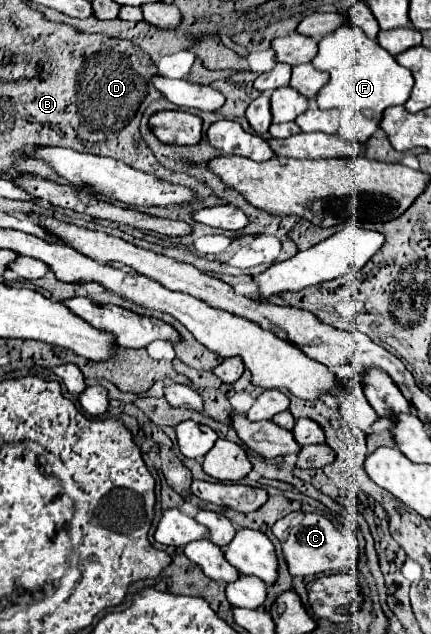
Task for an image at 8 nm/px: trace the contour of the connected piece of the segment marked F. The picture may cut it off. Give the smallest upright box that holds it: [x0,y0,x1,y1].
[313,22,413,143]

